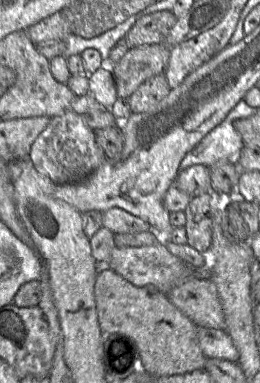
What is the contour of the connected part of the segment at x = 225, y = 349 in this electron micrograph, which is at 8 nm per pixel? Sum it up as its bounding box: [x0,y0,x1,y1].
[197,326,239,363]

